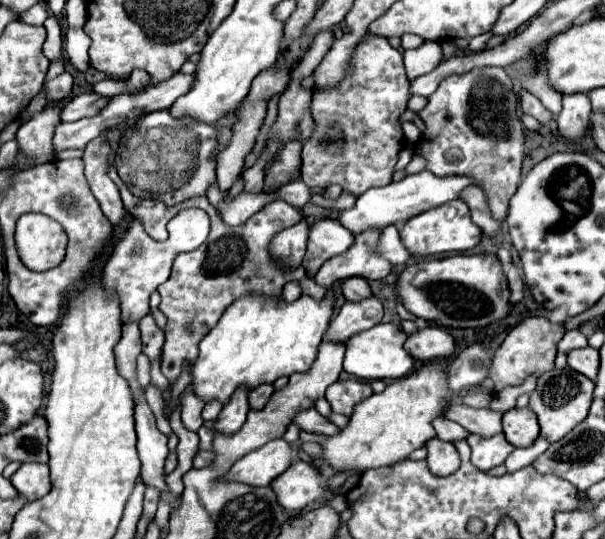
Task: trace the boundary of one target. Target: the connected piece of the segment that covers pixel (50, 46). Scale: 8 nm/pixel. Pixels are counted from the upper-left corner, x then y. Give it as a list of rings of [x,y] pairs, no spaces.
[[[48,16],[44,22],[46,30],[48,30],[48,40],[44,42],[44,54],[50,58],[50,62],[54,62],[56,58],[62,56],[62,38],[60,38],[60,26],[56,22],[54,16]]]

